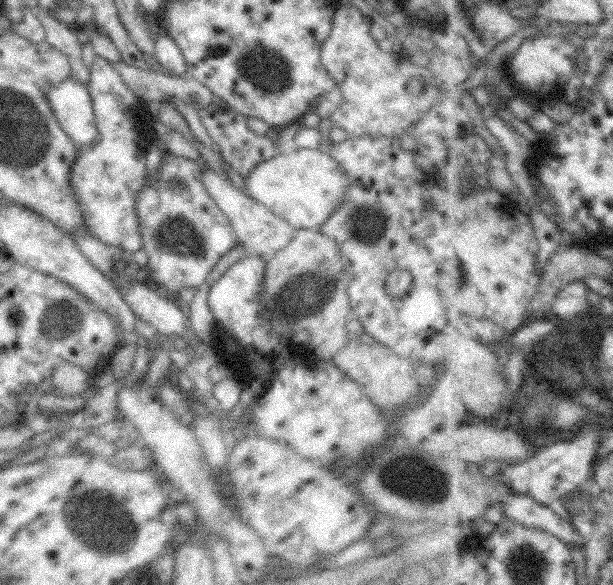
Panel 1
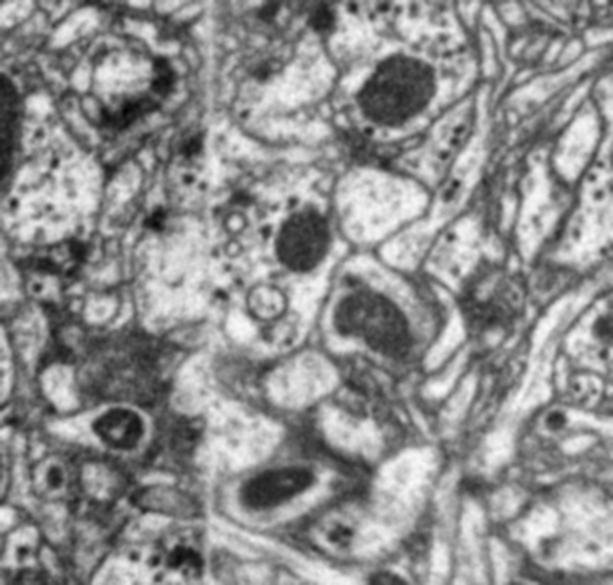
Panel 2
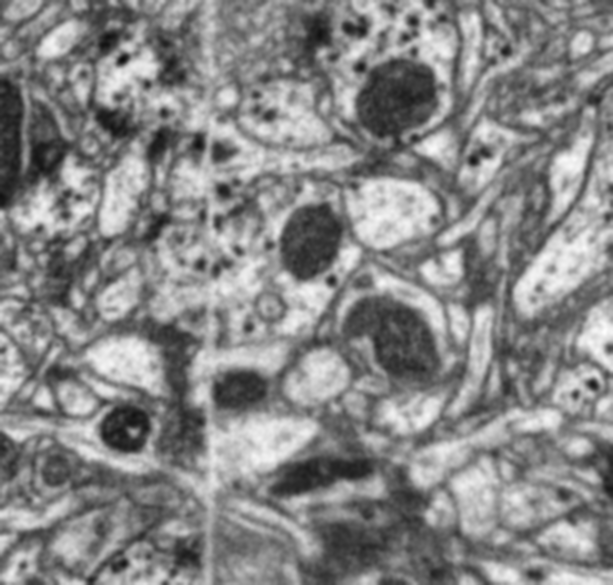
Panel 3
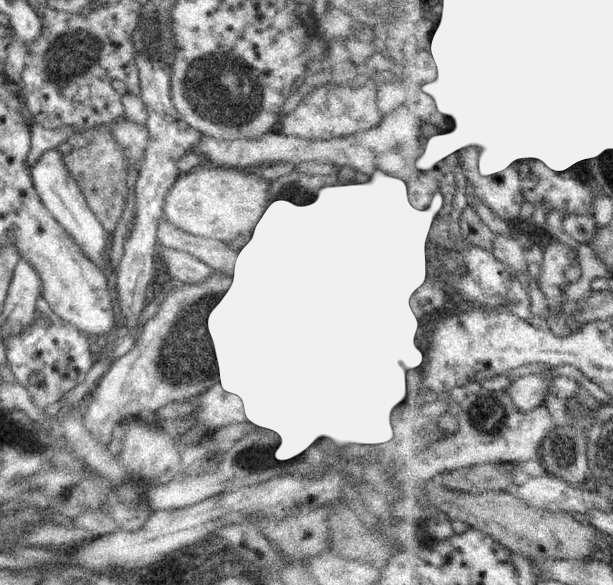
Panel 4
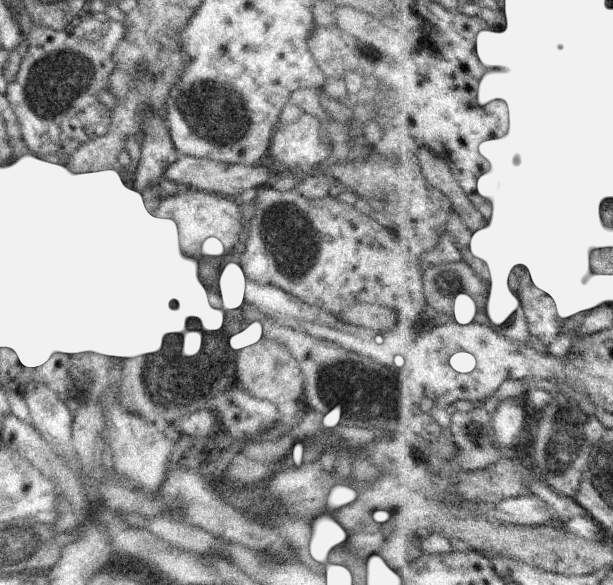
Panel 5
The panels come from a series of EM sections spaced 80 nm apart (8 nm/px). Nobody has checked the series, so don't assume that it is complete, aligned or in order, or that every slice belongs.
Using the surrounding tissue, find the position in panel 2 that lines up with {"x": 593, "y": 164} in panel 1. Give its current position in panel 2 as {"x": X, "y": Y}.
{"x": 67, "y": 177}

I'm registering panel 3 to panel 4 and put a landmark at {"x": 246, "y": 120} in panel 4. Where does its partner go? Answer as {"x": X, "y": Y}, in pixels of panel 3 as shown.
{"x": 374, "y": 135}

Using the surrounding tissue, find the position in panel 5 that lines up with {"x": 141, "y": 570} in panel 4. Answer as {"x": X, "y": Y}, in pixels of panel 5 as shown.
{"x": 134, "y": 584}

